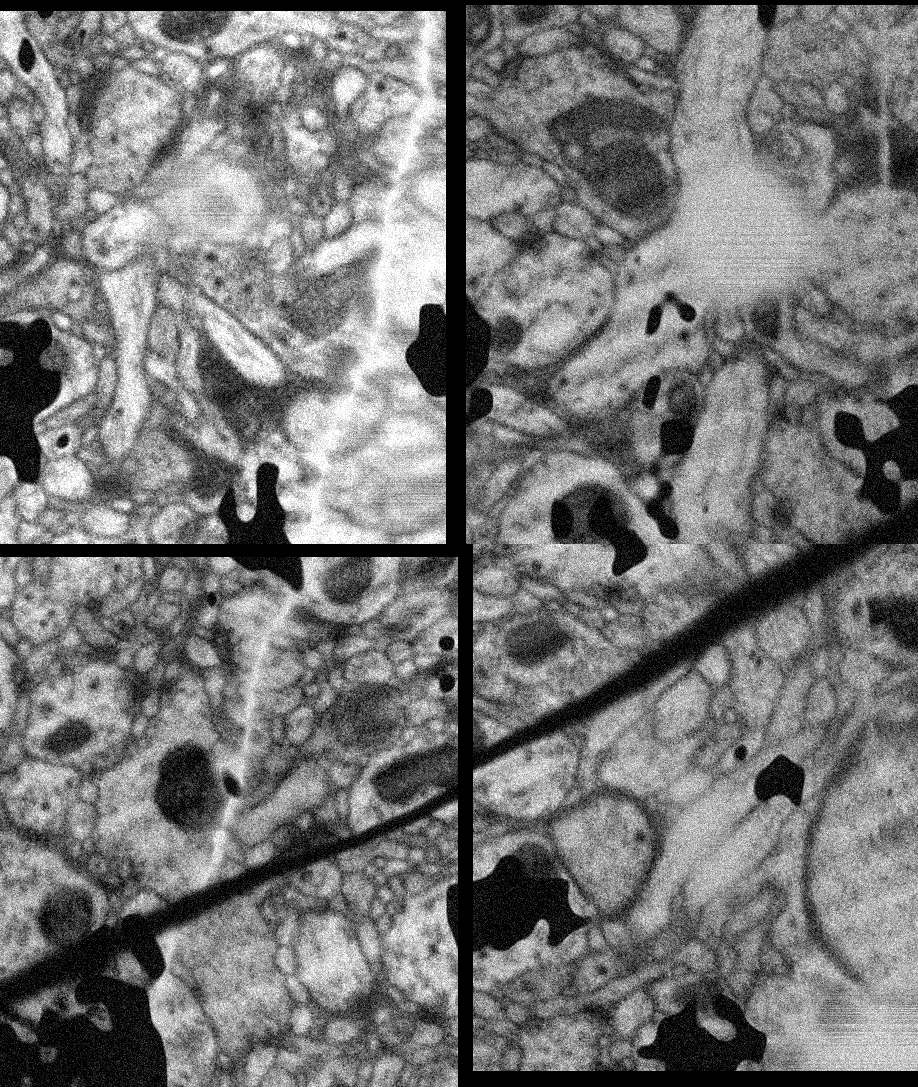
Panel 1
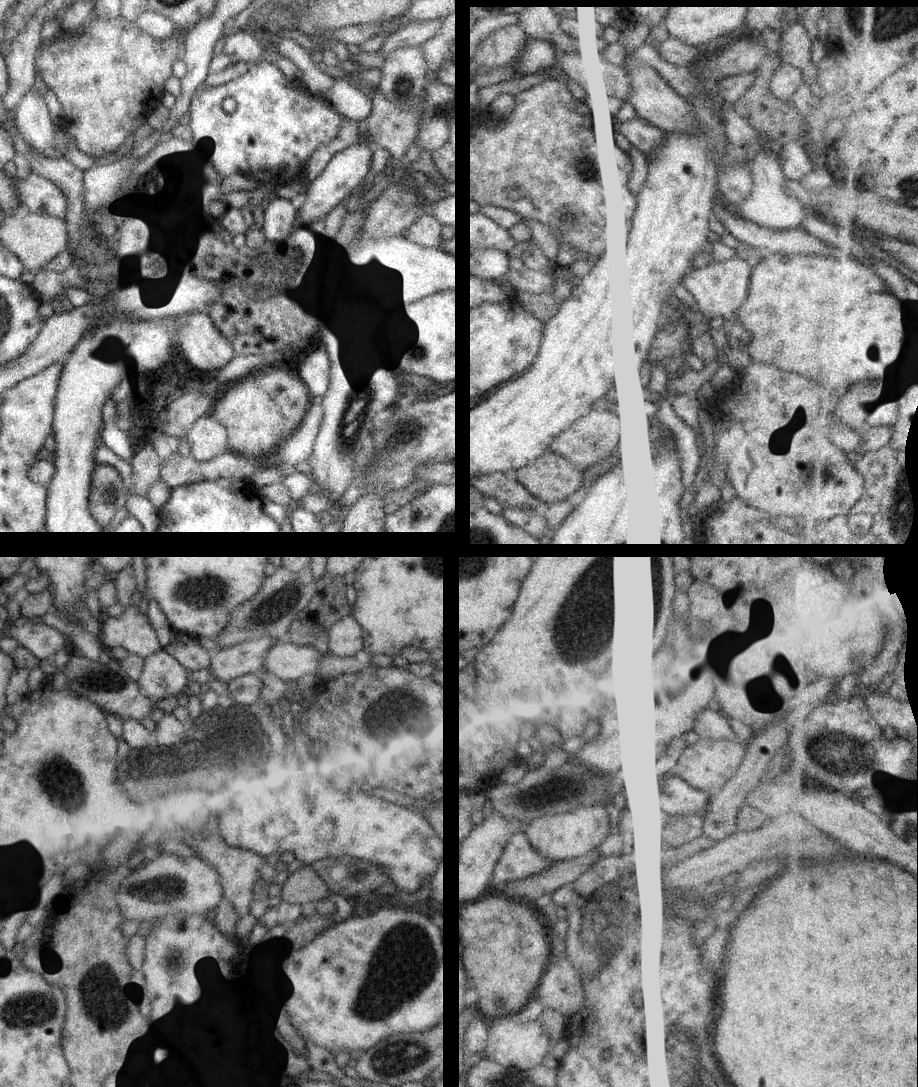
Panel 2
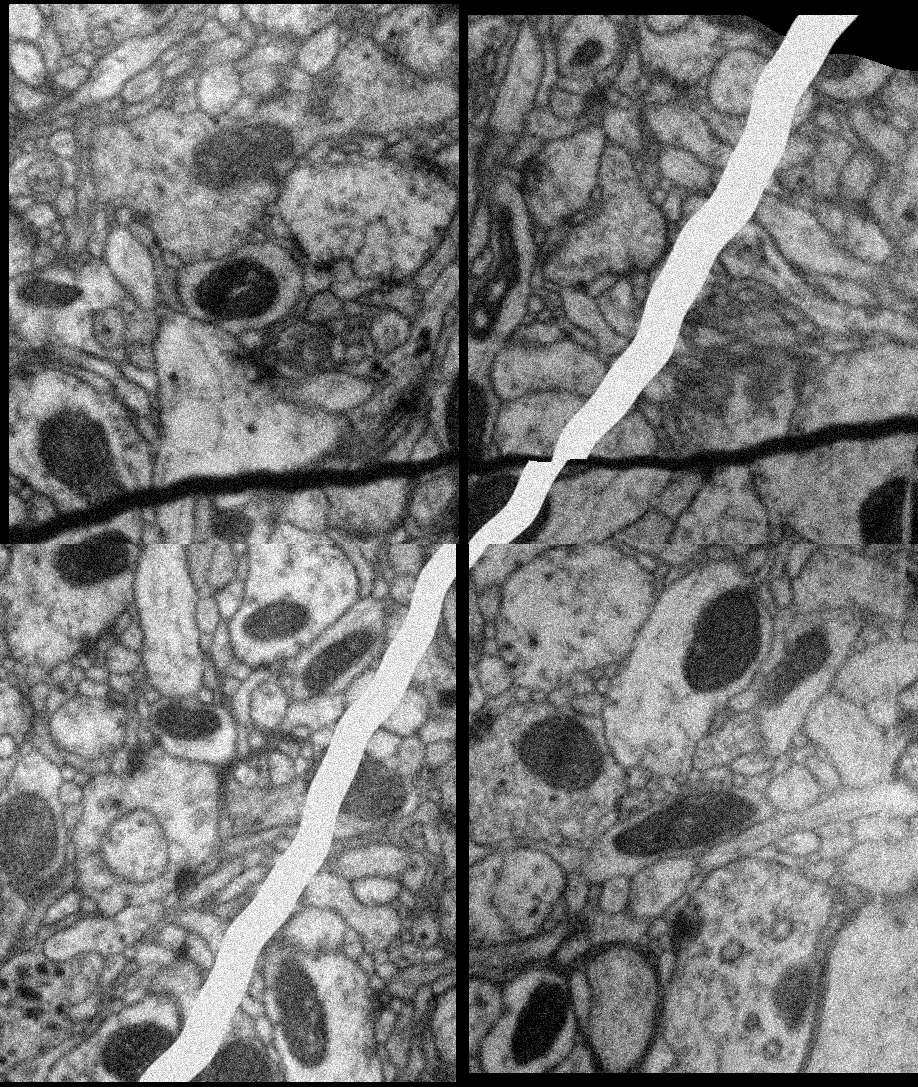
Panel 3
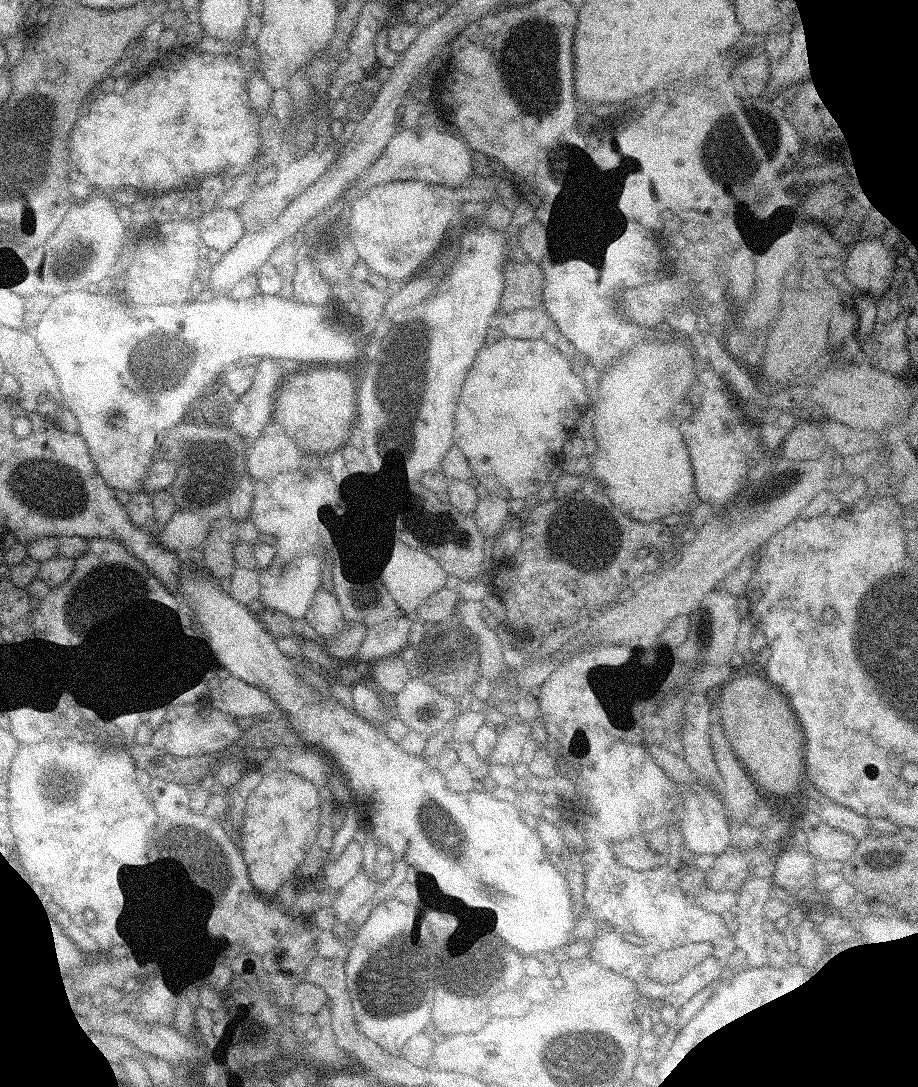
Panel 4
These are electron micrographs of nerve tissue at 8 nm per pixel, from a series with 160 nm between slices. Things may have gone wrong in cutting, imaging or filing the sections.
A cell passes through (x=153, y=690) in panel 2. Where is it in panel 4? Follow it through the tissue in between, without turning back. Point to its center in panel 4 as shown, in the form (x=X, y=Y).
(x=324, y=615)

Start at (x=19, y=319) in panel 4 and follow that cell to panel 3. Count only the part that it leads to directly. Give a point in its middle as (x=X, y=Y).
(x=129, y=262)

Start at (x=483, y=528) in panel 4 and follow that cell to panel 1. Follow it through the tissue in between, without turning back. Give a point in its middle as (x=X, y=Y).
(x=495, y=582)

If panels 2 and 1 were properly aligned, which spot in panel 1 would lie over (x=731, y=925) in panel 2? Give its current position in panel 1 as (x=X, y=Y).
(x=820, y=816)

